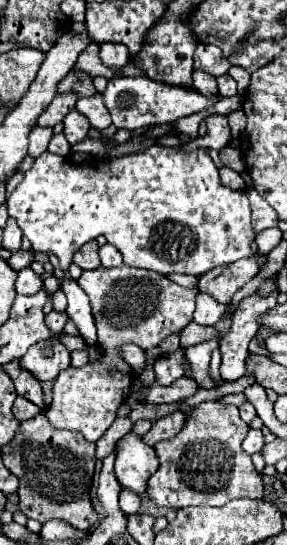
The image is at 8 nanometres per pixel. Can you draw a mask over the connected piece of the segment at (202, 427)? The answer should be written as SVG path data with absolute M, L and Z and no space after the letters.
M218 400L202 402L184 412L184 428L166 442L156 444L156 454L160 458L160 468L148 480L148 492L158 506L166 506L166 496L170 492L178 494L178 504L168 504L168 508L186 506L222 506L222 502L234 498L262 500L264 484L256 472L250 454L242 450L242 440L248 434L248 424L240 418L236 406L220 404Z

